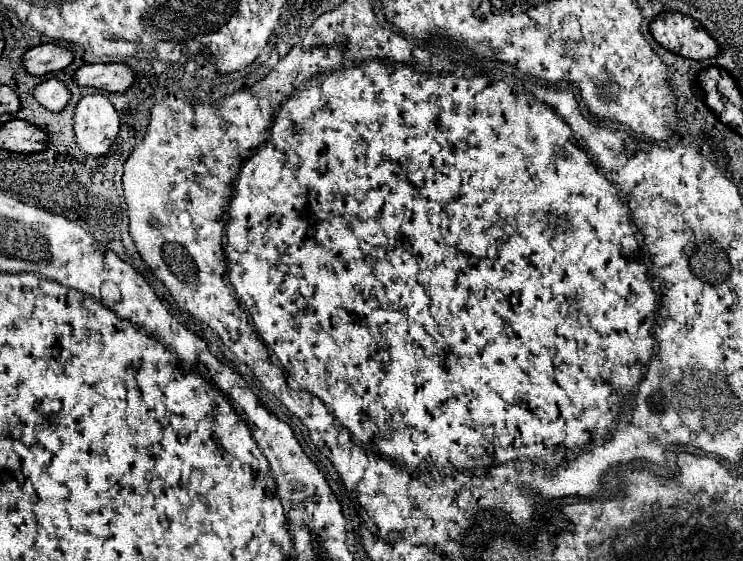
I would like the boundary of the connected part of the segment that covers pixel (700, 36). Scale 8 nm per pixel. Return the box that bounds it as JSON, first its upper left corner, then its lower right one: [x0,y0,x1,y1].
[650,13,718,59]

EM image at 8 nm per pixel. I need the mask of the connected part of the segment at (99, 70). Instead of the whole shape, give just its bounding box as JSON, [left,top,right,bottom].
[74,63,134,93]

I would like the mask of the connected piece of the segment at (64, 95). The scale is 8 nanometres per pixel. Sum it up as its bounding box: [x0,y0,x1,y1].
[34,79,70,111]

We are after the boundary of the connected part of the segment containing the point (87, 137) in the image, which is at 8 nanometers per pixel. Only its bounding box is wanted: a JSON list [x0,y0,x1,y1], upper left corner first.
[74,93,118,155]

